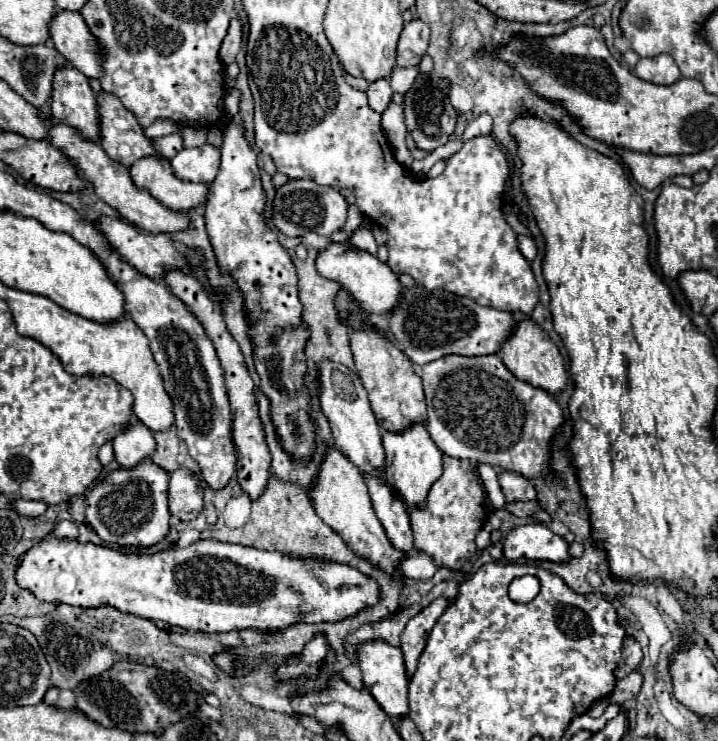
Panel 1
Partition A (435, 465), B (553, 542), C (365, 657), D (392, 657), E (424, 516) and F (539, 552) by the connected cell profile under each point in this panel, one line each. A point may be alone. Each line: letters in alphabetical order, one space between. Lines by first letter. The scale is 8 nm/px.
A
B F
C D
E

